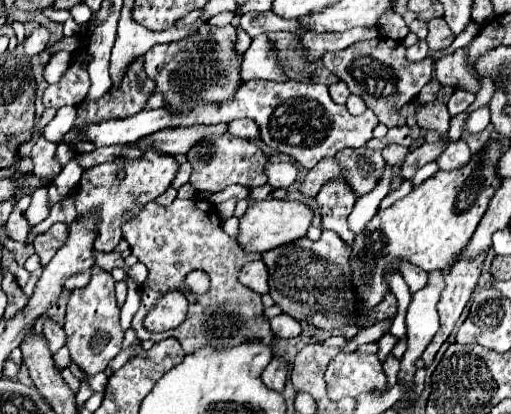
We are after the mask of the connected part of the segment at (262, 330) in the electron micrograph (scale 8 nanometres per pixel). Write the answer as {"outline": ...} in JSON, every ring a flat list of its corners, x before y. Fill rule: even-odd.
{"outline":[[177,198,171,206,159,206,157,202,145,204,143,212,139,212,135,220,123,224,123,238,129,242,131,252,139,258,139,262,149,270,147,280,141,284,141,306,131,320,131,328,135,330,137,340,161,342,165,338,177,338,185,354,193,354,203,346,225,350,249,340,261,340,271,346,273,332,269,320,263,314,261,296,249,288,243,288,237,280,239,270,247,262,261,260,261,254,249,254,235,246,233,238,223,232,223,220,209,200],[193,270,203,270,209,276,213,290,207,290,201,296,193,296,189,292,189,314,179,328,163,334,145,332,143,316,151,310,151,304,155,304,163,292,185,286,185,276]]}

